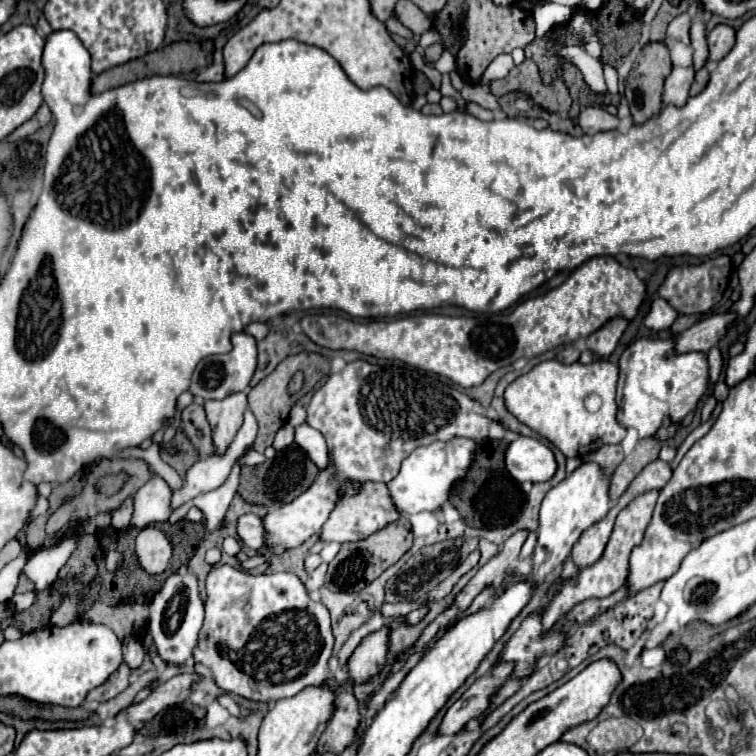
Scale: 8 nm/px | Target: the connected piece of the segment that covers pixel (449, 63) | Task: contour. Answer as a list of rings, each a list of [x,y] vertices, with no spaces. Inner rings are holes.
[[[444,50],[440,56],[440,60],[434,64],[434,68],[438,70],[438,72],[450,72],[450,70],[454,70],[456,68],[456,62],[454,62],[454,56],[448,52],[448,50]]]

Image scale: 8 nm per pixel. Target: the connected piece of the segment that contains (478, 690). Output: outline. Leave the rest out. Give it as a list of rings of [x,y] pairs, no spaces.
[[[498,662],[494,668],[488,672],[488,676],[478,678],[464,694],[460,700],[456,700],[440,726],[440,734],[456,734],[462,732],[464,724],[478,714],[488,710],[488,704],[492,704],[492,696],[506,684],[506,680],[512,678],[512,662]]]

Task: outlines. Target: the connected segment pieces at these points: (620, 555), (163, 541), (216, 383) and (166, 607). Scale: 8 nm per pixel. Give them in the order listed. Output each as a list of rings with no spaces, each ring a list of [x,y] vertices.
[[[650,490],[646,494],[640,494],[636,496],[616,518],[616,524],[614,524],[614,532],[610,536],[610,542],[606,544],[606,550],[602,554],[602,558],[580,570],[578,576],[576,576],[576,582],[574,584],[564,584],[548,602],[548,606],[544,608],[542,612],[542,630],[544,632],[550,632],[554,628],[554,624],[558,624],[576,604],[588,600],[588,598],[604,598],[604,596],[610,596],[612,592],[616,592],[624,582],[626,582],[626,574],[628,574],[628,556],[630,556],[630,550],[642,542],[642,536],[644,536],[644,530],[646,526],[650,524],[650,518],[652,518],[652,512],[654,512],[654,506],[656,506],[656,498],[658,498],[658,492],[656,490]]]
[[[148,526],[136,536],[136,554],[146,572],[162,574],[172,558],[172,544],[165,535],[153,534],[153,526]]]
[[[244,332],[232,334],[232,352],[222,354],[222,356],[208,356],[204,358],[190,380],[190,392],[194,394],[196,400],[222,400],[228,394],[242,392],[256,370],[256,340]]]
[[[180,568],[178,574],[172,574],[162,590],[150,602],[150,634],[158,648],[158,654],[164,662],[182,666],[192,658],[192,650],[198,642],[198,632],[204,620],[204,604],[198,596],[196,576],[186,568]]]

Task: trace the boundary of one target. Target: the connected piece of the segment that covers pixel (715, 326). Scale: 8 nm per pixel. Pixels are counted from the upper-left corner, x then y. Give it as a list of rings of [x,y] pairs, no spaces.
[[[714,314],[700,322],[696,322],[692,328],[684,330],[674,338],[674,352],[676,354],[688,354],[688,352],[708,352],[712,346],[718,344],[718,340],[726,334],[734,320],[734,314]]]

